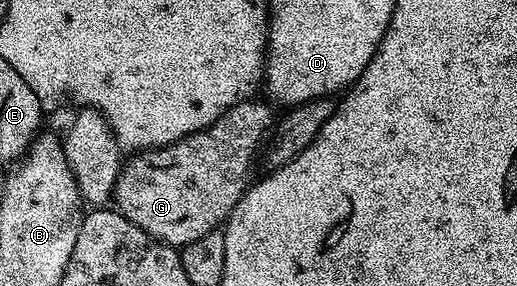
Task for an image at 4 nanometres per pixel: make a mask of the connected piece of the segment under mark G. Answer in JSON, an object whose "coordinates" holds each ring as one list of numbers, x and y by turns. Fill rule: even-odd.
{"coordinates":[[259,99,241,100,226,114,222,114,209,128,190,134,177,144,163,144,161,148,149,148,143,152,129,155,123,161,120,175,114,187,114,208,130,222,134,222,146,234,164,244,183,246,219,229,227,221,237,202,243,198,250,187,248,171,256,151,265,147,274,128,271,103,259,104]]}

